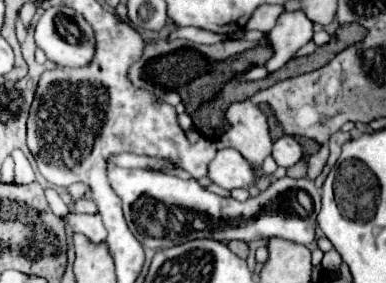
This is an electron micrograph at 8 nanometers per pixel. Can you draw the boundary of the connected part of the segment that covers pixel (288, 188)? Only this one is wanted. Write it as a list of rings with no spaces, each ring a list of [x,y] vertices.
[[[109,167],[107,175],[113,191],[123,201],[127,225],[143,247],[163,249],[201,237],[217,241],[241,239],[247,243],[281,237],[303,245],[315,241],[317,215],[321,211],[321,191],[309,179],[277,179],[263,193],[241,203],[233,197],[227,199],[211,193],[199,185],[197,179],[181,179],[161,171]]]

